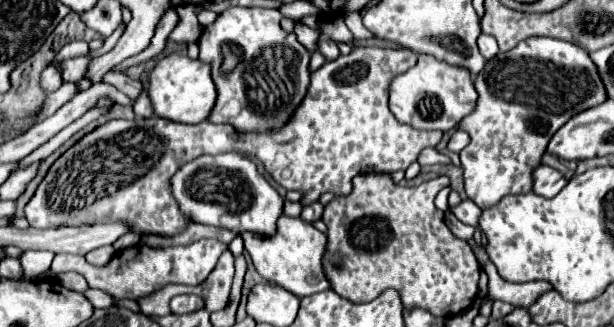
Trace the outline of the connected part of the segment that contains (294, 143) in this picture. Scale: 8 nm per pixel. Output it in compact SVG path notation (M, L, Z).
M356 46L348 56L340 60L326 62L320 70L312 72L308 96L304 104L294 112L292 120L272 136L264 134L236 134L226 124L212 124L208 120L200 124L176 124L164 118L134 118L130 120L110 120L108 124L86 134L76 142L66 154L62 154L48 176L38 186L34 198L26 206L26 218L32 228L58 228L58 226L80 226L80 224L104 224L112 220L124 220L138 234L160 234L174 236L180 228L186 228L190 222L180 216L176 202L168 192L168 180L174 176L180 164L194 160L202 154L220 154L220 152L240 152L258 158L272 178L282 184L286 190L302 190L306 196L302 206L312 204L324 192L334 192L336 196L352 190L352 178L366 172L386 172L406 170L426 146L436 146L442 138L442 132L424 132L400 124L388 108L388 84L394 76L406 72L418 62L418 54L412 50L388 50L388 48L362 48Z

